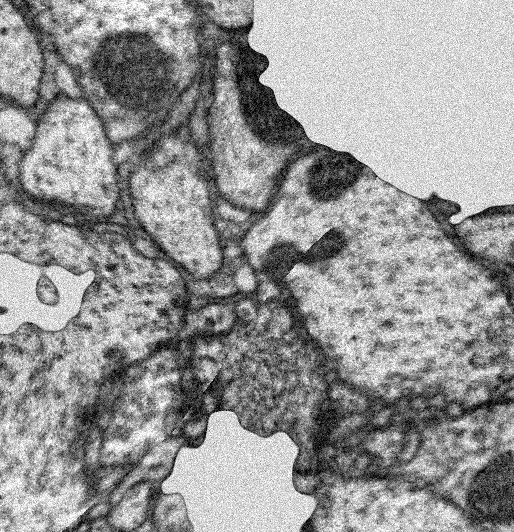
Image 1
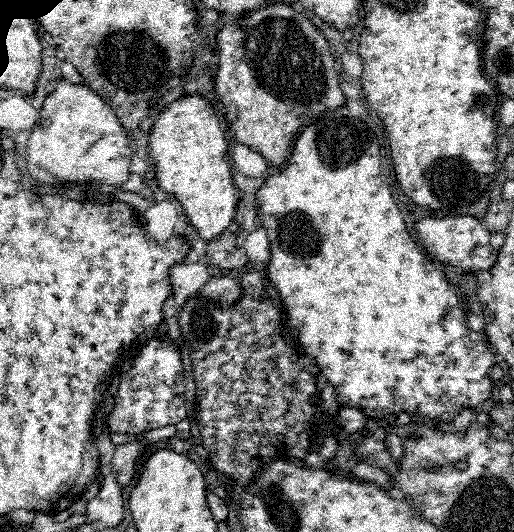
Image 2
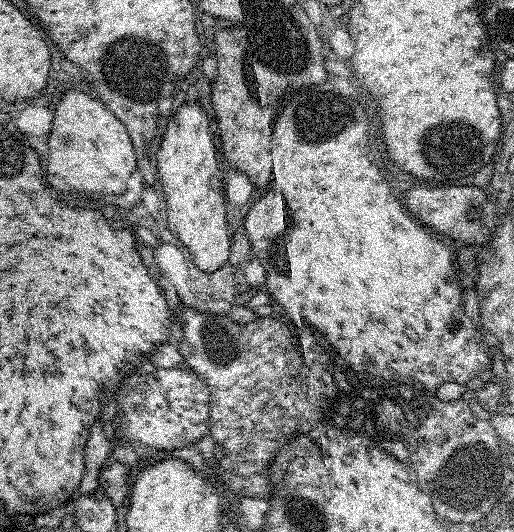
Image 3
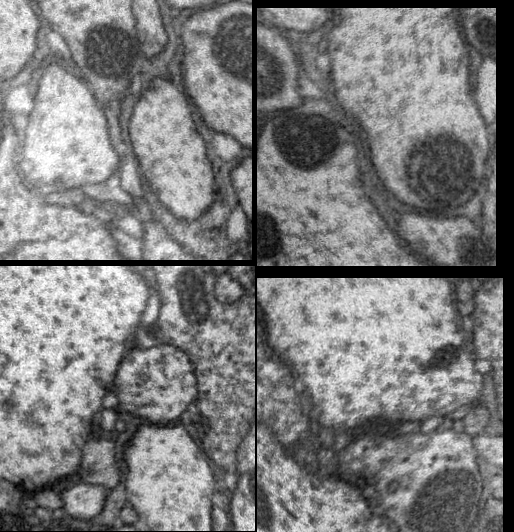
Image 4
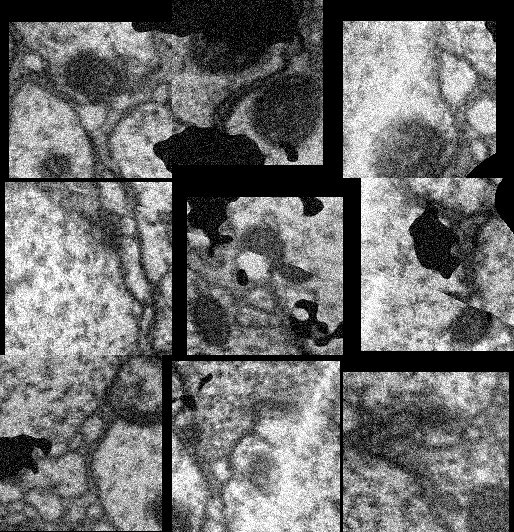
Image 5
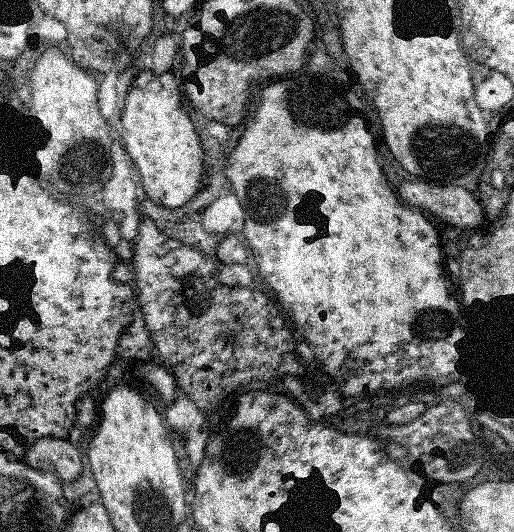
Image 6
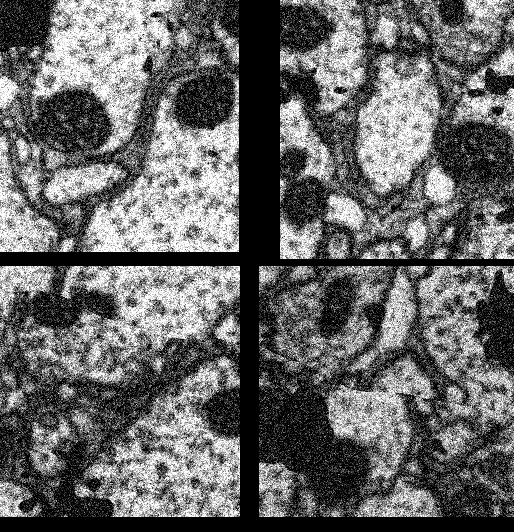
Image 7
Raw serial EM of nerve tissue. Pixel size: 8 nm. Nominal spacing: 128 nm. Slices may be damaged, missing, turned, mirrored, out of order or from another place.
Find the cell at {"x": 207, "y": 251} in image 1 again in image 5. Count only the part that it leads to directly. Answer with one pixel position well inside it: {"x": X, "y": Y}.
{"x": 158, "y": 168}

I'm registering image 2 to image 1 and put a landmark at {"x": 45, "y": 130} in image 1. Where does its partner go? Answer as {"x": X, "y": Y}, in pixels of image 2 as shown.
{"x": 55, "y": 124}

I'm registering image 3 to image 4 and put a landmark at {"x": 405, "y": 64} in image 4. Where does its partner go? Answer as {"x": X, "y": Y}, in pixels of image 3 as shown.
{"x": 421, "y": 44}

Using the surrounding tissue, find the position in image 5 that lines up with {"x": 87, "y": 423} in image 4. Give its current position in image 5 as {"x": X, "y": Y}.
{"x": 71, "y": 434}

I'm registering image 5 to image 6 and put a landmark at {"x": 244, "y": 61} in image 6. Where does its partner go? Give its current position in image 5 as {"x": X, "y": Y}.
{"x": 212, "y": 62}

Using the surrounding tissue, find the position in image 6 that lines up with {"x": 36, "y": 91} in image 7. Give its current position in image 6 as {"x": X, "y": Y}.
{"x": 476, "y": 117}

